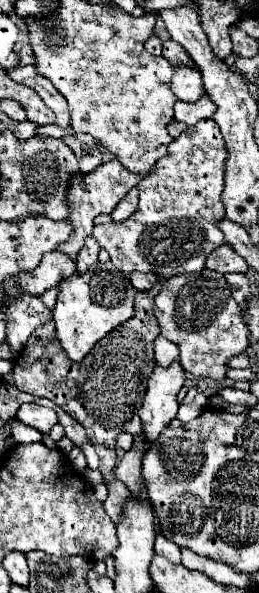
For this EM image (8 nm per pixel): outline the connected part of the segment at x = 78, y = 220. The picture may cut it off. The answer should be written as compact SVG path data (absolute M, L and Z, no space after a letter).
M111 159L109 163L103 163L97 167L97 171L91 171L89 175L85 175L81 179L81 175L75 175L69 181L69 193L67 193L67 201L69 201L69 221L73 223L75 231L71 233L69 241L61 243L57 249L69 253L73 259L77 257L77 253L81 251L85 239L91 235L93 231L93 219L101 213L111 213L115 209L115 205L123 199L123 195L133 189L139 181L143 179L143 175L133 175L129 171L125 171L125 167L121 167L119 159Z

